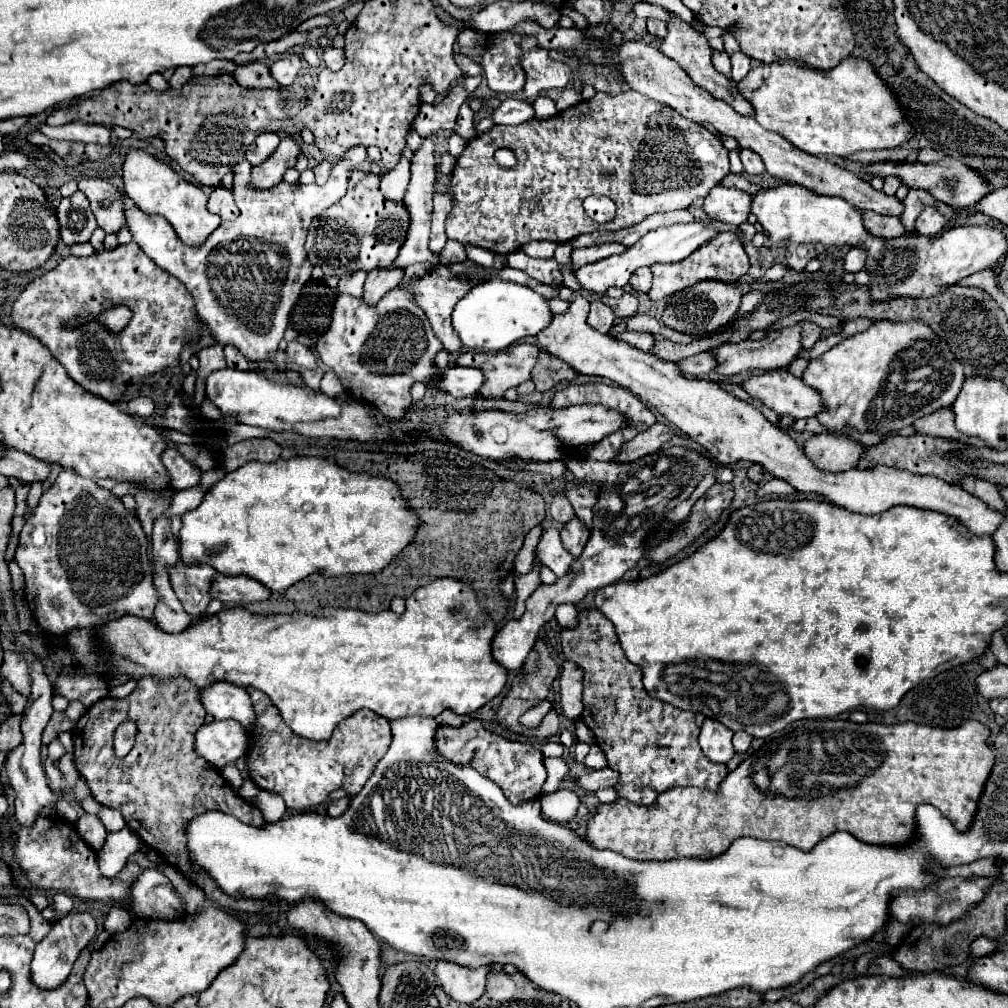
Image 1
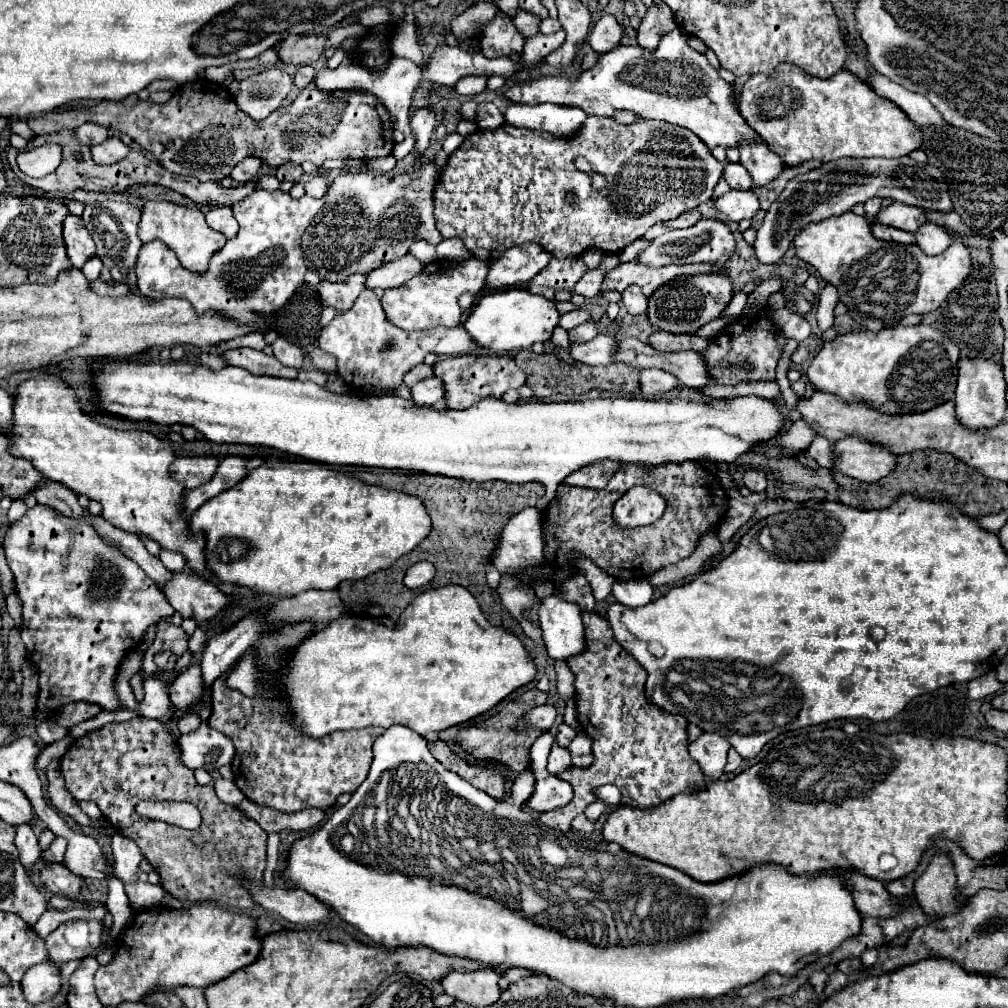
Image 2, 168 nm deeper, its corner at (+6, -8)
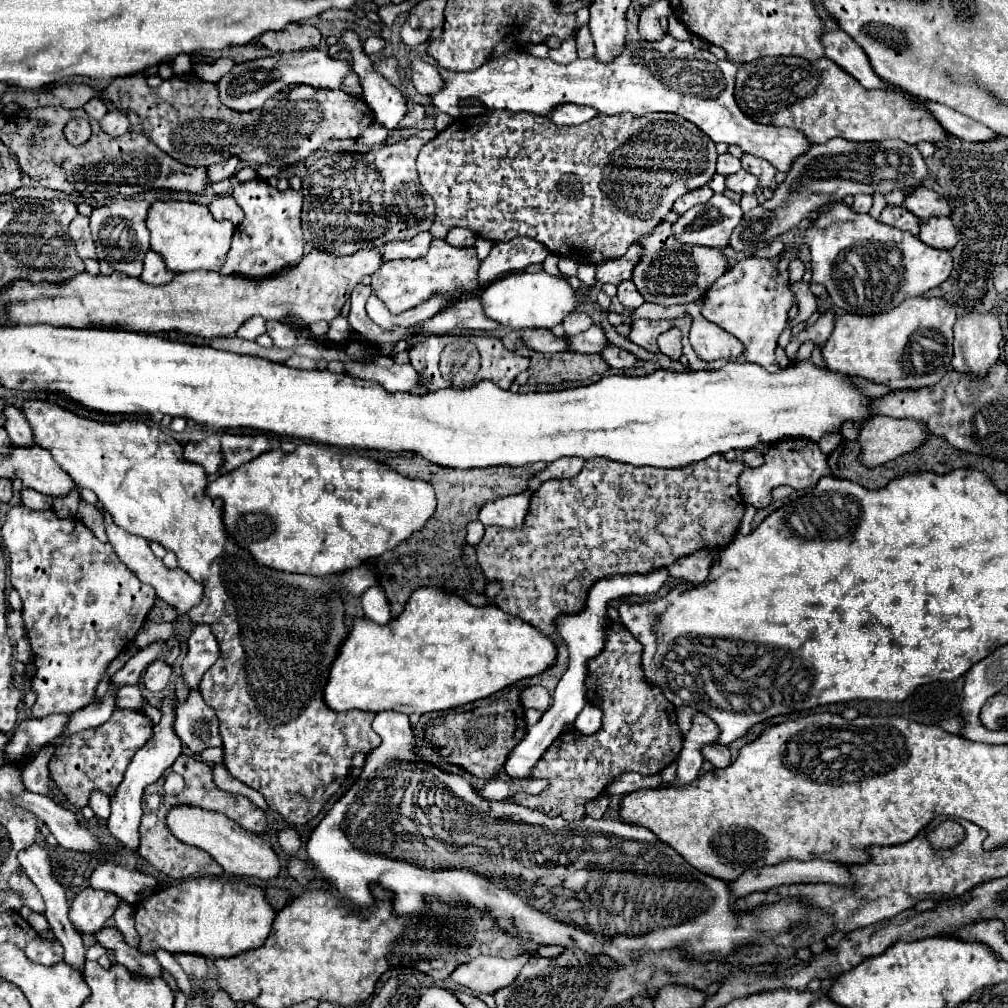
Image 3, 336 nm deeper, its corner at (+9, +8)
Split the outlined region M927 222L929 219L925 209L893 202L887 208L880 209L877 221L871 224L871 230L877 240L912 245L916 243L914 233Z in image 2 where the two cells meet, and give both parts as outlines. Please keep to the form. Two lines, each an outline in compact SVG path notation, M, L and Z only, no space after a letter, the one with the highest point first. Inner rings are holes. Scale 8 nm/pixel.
M893 202L887 208L880 209L877 221L886 226L916 233L920 226L929 222L927 211L918 206Z
M875 221L871 224L871 230L874 237L877 240L884 240L886 242L892 242L902 245L912 245L916 243L914 233L899 230L892 226L886 226L886 224L880 224Z

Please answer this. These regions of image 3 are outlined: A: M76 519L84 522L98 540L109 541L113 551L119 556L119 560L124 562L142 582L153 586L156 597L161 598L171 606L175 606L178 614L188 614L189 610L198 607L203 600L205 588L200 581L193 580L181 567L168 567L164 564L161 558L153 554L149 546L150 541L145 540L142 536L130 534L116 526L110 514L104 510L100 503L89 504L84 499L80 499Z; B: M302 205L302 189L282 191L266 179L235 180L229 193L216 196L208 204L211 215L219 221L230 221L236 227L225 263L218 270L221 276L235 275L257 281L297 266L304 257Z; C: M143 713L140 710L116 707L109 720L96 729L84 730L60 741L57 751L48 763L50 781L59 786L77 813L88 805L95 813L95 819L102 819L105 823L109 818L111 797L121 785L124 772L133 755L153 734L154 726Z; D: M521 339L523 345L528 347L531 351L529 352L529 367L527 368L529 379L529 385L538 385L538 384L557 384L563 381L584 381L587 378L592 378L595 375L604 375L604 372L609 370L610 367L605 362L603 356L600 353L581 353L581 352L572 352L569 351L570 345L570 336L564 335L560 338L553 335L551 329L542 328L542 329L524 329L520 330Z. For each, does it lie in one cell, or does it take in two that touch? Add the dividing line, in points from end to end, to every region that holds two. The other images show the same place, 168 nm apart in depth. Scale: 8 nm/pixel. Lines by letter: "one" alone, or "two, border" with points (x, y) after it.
A: two, border (96, 504), (103, 514), (108, 540)
B: two, border (229, 192), (243, 213), (242, 219), (236, 227)
C: two, border (110, 797), (101, 791), (94, 790), (87, 798), (88, 804)
D: two, border (531, 351), (536, 350), (544, 354), (568, 351)

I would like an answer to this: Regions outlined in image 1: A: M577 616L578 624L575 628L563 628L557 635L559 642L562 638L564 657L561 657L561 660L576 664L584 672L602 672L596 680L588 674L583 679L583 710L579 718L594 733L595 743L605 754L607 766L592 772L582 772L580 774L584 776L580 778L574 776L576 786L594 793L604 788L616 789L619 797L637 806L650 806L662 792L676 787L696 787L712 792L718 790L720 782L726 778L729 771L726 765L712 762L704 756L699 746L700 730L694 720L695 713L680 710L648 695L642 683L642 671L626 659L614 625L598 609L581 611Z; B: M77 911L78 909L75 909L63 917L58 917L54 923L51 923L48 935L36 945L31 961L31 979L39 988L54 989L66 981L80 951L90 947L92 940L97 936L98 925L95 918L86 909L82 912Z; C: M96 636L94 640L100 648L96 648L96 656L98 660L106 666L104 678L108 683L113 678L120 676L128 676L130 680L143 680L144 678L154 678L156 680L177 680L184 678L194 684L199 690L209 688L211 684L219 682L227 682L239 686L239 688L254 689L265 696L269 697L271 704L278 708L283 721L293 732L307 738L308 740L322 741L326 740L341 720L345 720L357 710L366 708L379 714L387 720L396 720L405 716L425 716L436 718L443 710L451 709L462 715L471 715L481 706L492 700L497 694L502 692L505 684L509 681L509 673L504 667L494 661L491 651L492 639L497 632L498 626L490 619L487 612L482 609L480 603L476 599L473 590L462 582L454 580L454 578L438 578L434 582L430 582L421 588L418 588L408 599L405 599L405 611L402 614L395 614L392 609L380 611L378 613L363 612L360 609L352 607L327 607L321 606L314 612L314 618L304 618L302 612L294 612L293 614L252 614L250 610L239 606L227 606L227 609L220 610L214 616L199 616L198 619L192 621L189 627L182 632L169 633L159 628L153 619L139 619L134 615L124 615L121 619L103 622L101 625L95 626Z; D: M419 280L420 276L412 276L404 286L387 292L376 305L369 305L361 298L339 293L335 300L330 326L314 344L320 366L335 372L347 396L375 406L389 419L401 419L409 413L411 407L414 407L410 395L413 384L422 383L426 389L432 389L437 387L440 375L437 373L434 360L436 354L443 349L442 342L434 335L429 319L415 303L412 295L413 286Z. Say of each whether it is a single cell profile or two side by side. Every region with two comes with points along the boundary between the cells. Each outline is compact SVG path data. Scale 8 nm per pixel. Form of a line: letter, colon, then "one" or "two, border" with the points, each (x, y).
A: two, border (607, 765), (615, 769), (620, 775), (614, 786), (615, 788)
B: one
C: one
D: one

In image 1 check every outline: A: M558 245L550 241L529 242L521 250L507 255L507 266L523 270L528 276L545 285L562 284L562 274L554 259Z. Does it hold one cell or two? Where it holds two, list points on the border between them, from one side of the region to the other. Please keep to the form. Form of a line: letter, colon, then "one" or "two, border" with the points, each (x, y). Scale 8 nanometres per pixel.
A: two, border (521, 251), (534, 258), (553, 258)

